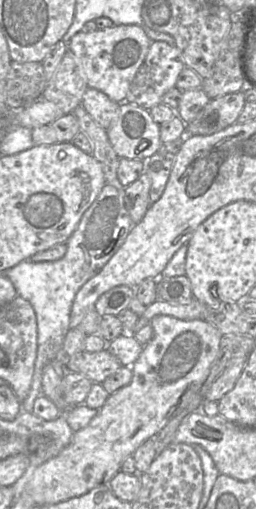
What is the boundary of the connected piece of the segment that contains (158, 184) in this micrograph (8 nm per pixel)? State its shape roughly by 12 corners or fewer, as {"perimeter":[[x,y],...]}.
{"perimeter":[[184,137],[162,143],[143,159],[150,205],[165,190]]}

